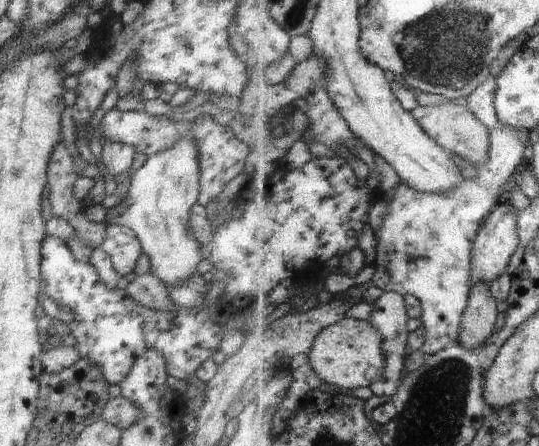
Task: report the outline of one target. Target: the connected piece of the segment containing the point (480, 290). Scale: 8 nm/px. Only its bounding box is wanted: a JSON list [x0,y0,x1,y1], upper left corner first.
[459,284,503,350]

